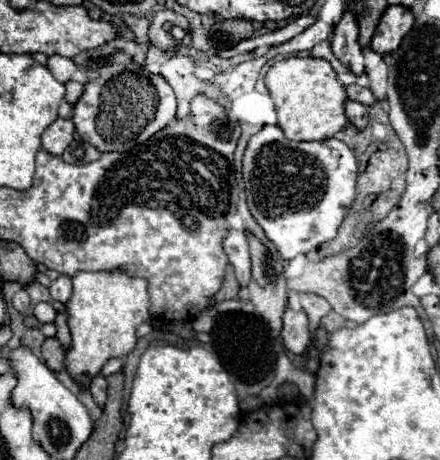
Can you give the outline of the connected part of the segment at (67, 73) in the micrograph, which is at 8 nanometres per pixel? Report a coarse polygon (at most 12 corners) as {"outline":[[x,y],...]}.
{"outline":[[49,56],[47,68],[61,82],[69,82],[77,70],[65,56]]}

